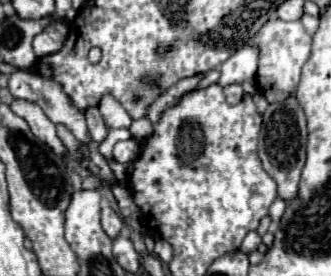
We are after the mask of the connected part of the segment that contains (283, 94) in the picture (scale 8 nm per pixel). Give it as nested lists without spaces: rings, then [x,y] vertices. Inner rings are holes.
[[[271,18],[253,38],[253,44],[259,46],[259,70],[257,70],[257,86],[265,94],[269,102],[279,102],[295,92],[299,84],[299,74],[303,64],[311,54],[311,36],[305,32],[299,20],[283,22]]]

